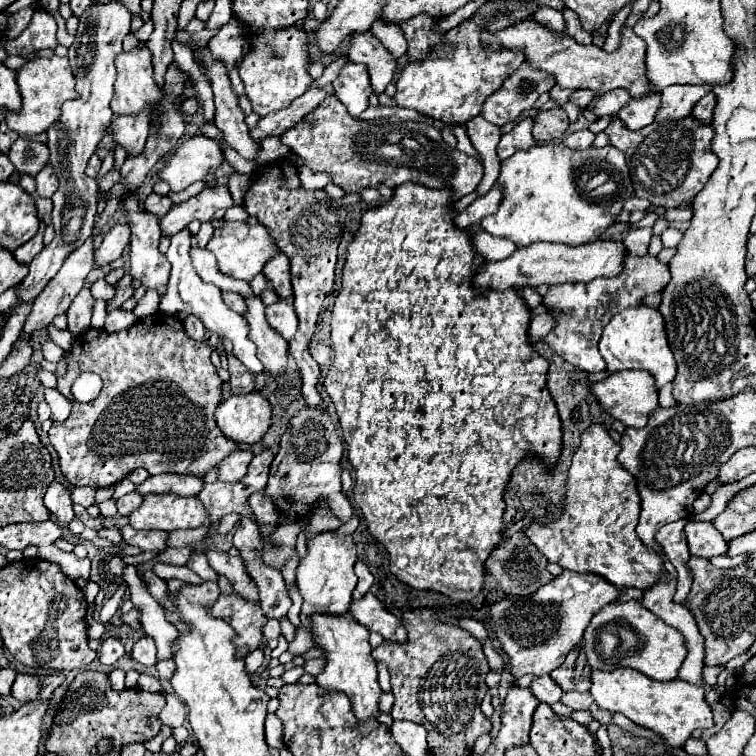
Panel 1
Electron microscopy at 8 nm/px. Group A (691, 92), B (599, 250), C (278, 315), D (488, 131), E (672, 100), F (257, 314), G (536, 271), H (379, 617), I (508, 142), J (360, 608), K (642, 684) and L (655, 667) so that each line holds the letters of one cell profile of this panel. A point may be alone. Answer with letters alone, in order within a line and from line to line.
A E
B G
C
D
F
H J
I
K
L

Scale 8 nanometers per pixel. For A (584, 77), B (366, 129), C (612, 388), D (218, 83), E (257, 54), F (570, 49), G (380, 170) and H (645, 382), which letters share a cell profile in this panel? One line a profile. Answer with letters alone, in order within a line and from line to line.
A F
B G
C H
D
E

